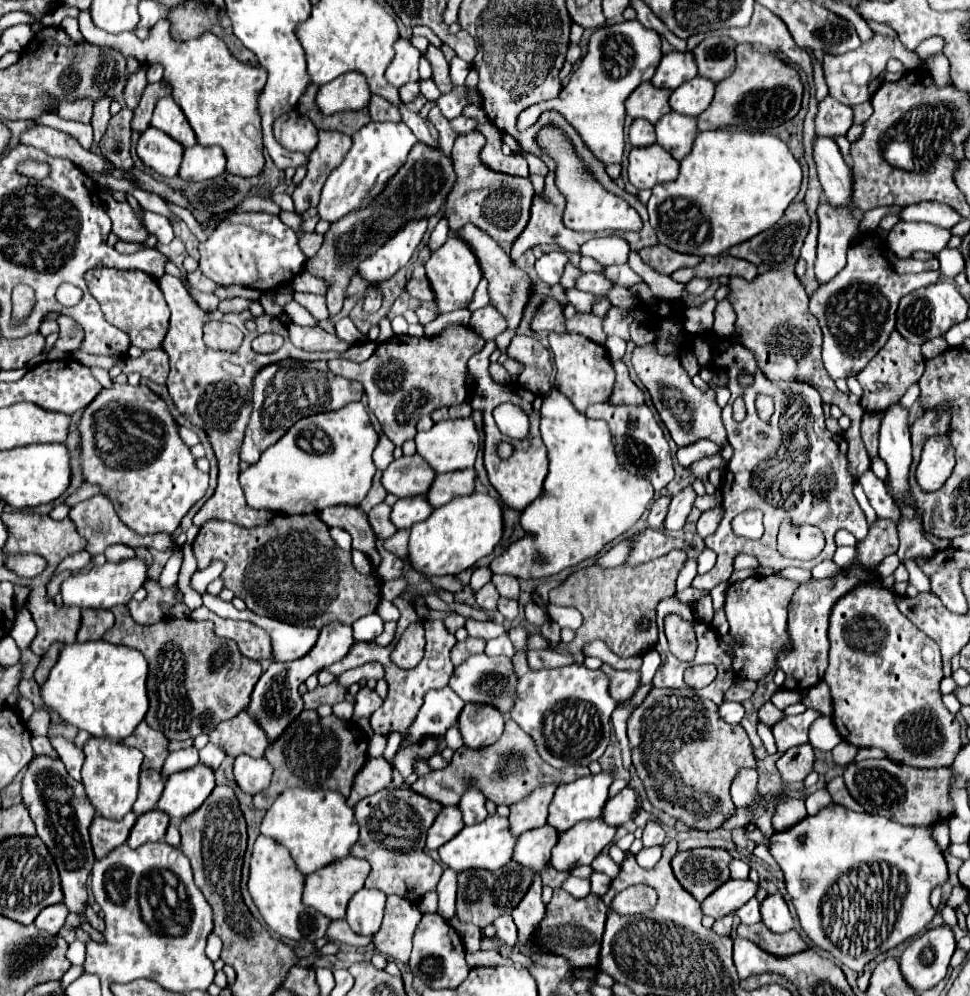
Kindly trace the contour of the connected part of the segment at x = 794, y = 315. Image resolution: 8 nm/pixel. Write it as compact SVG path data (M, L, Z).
M774 270L774 272L764 272L758 276L758 280L738 280L730 278L728 282L730 294L728 300L736 312L736 330L734 338L748 350L752 350L754 360L762 374L770 382L792 382L792 380L802 380L810 386L814 386L822 402L826 404L836 404L846 416L850 416L852 424L843 434L848 442L848 470L854 480L860 478L864 470L870 466L868 452L864 448L861 438L860 426L862 421L862 408L848 402L848 396L842 394L830 374L826 372L822 364L822 332L818 328L818 322L814 316L808 312L808 296L804 292L802 282L796 278L794 270Z

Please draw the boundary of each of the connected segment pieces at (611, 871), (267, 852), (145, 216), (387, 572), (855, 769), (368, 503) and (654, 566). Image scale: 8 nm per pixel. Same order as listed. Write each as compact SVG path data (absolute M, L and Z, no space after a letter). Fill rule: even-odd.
M602 852L602 854L592 862L592 868L594 868L594 870L598 870L598 872L608 874L610 878L616 878L616 876L618 876L618 872L620 872L620 866L610 858L610 854L608 854L608 852Z
M262 834L254 842L248 890L266 924L272 930L276 930L280 936L292 940L320 940L326 936L326 930L332 920L328 916L322 916L314 908L302 904L304 874L296 868L296 862L292 860L290 852L282 844Z
M142 210L142 220L144 220L146 230L150 234L154 234L162 244L172 242L174 230L172 230L172 224L168 222L168 218L164 218L160 214L154 214L154 212L148 212L148 210Z
M377 537L376 548L381 555L382 561L376 572L383 581L399 578L402 575L404 561L385 550L383 544L384 540Z
M860 760L846 766L844 782L856 802L868 812L886 816L904 826L932 826L954 814L950 784L954 782L952 768L920 770L892 760Z
M378 470L376 472L376 476L374 476L374 482L372 482L372 488L370 488L370 492L368 492L368 496L362 500L362 504L360 504L360 508L364 510L364 512L370 512L376 504L380 504L380 502L384 502L384 498L386 498L386 490L384 490L384 486L382 486L382 482L380 482L380 476L382 476L382 472Z
M670 552L658 560L650 560L636 566L616 566L602 568L598 564L582 568L568 576L568 580L550 590L550 602L570 604L580 610L584 622L576 630L576 638L562 648L570 654L578 654L582 646L590 640L604 640L612 652L618 656L642 656L656 646L656 604L662 598L676 594L676 576L686 560L684 552Z

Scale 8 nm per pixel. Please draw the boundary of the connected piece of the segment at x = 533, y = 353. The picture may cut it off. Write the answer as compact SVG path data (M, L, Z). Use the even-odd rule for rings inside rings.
M516 334L506 348L506 354L518 362L524 364L524 372L520 374L518 382L528 388L530 392L538 392L546 396L550 392L550 374L552 374L552 362L550 352L544 348L544 344L532 336L520 336Z

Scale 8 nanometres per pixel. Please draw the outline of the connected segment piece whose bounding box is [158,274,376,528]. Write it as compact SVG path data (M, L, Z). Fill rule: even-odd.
M164 274L162 280L158 280L158 286L166 298L166 304L168 308L172 310L172 318L170 318L170 332L166 334L166 340L164 340L164 352L170 356L170 376L167 378L166 386L168 392L170 392L170 398L174 400L176 408L198 428L202 428L206 434L208 434L208 440L216 452L216 458L218 458L218 466L220 466L220 474L218 474L218 486L216 486L216 492L212 498L208 498L208 502L200 508L200 512L194 516L194 526L202 526L206 520L228 520L228 522L234 522L234 524L240 524L244 528L252 528L252 526L262 526L266 522L270 522L276 512L272 510L254 510L246 504L244 500L244 492L242 492L242 486L238 482L238 474L240 474L240 444L242 444L242 438L244 438L244 430L246 430L246 424L248 424L248 418L250 418L250 412L252 412L252 376L256 372L256 368L262 368L266 364L272 364L272 362L278 362L282 358L298 358L298 360L332 360L332 358L346 358L346 360L352 360L352 362L364 362L368 360L374 350L376 350L376 344L374 342L360 342L360 344L354 344L350 350L346 350L344 354L338 354L338 352L306 352L302 348L296 348L290 338L288 338L288 330L282 328L280 324L280 334L284 336L284 346L272 354L256 354L252 348L250 348L250 342L254 340L256 332L248 332L246 326L244 326L244 320L248 318L248 312L240 312L240 314L224 314L220 310L214 310L214 312L204 312L186 292L182 280L178 276L170 276L170 274ZM206 320L224 320L224 322L230 322L230 324L236 324L242 334L244 334L244 340L242 344L238 346L238 350L234 352L222 352L222 350L210 350L204 340L202 340L202 324ZM228 360L232 364L238 364L244 368L244 374L240 378L240 384L238 384L238 378L232 376L232 374L226 374L222 370L222 362Z

